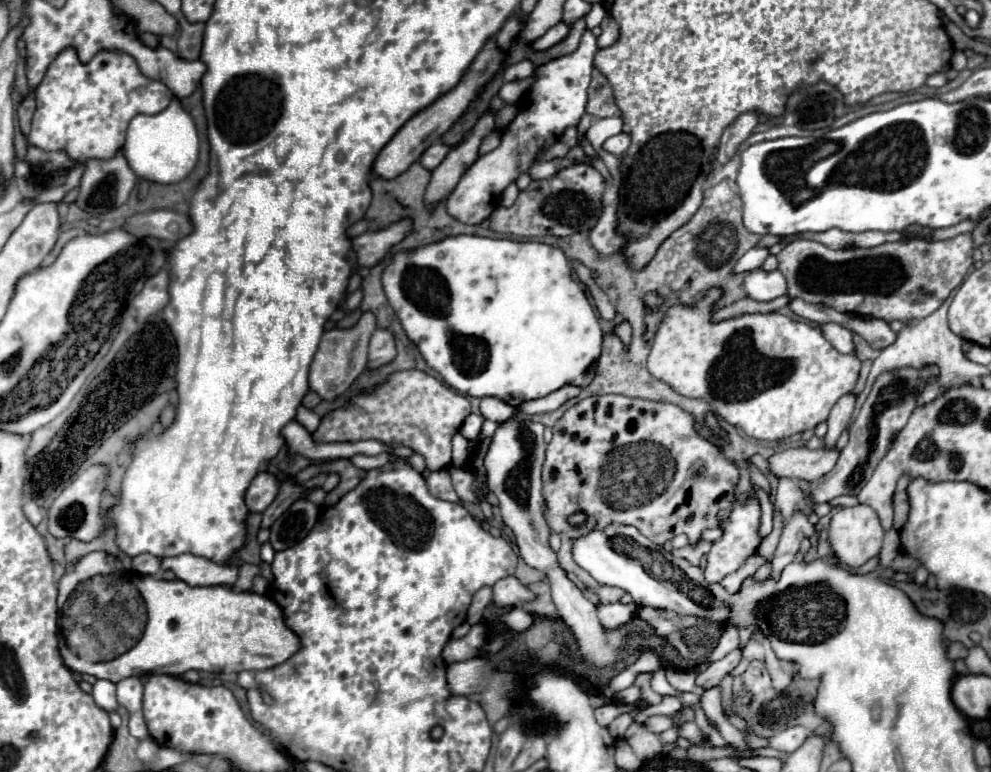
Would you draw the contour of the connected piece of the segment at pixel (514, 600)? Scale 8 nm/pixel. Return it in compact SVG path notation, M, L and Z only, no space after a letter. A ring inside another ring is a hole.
M516 576L502 578L494 586L492 602L500 608L516 608L534 600L536 600L536 594L528 586L524 586Z

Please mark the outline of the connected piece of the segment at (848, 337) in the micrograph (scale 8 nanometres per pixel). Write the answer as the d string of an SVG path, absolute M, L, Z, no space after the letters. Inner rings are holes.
M830 322L830 324L824 324L824 326L822 326L822 332L824 332L824 336L828 338L828 342L830 342L838 352L842 352L842 354L852 354L852 352L856 350L856 348L854 348L854 340L852 340L852 332L846 330L844 326Z

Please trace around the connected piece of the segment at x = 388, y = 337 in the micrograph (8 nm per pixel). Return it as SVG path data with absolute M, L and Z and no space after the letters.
M376 328L372 338L370 338L368 368L370 370L378 370L384 364L392 362L396 356L398 356L398 350L396 350L396 340L394 340L392 332L388 332L384 328Z

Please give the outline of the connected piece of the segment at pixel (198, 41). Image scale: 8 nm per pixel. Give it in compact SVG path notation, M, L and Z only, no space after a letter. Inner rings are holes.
M178 14L178 22L180 22L178 56L184 60L196 60L200 56L200 48L202 48L204 24L202 22L188 22L182 14Z

